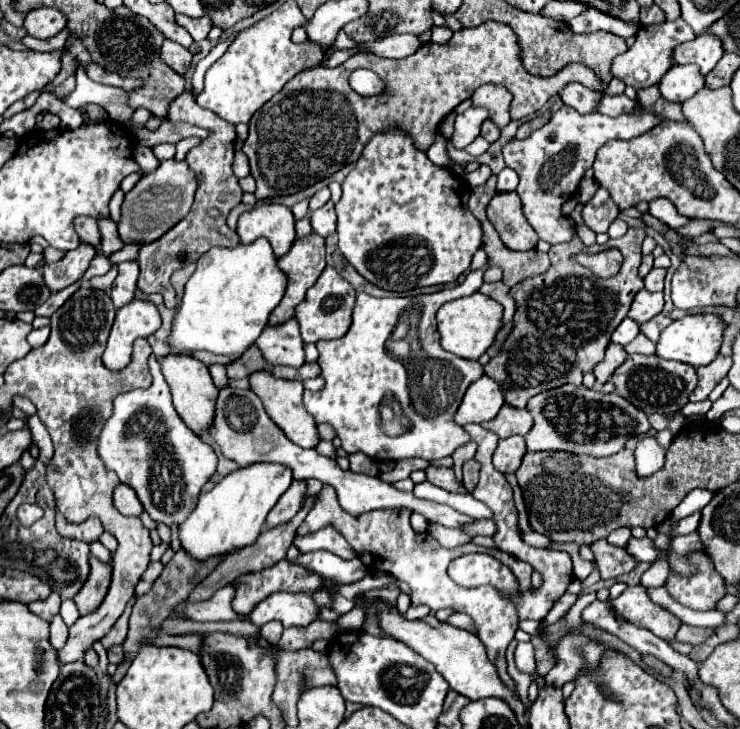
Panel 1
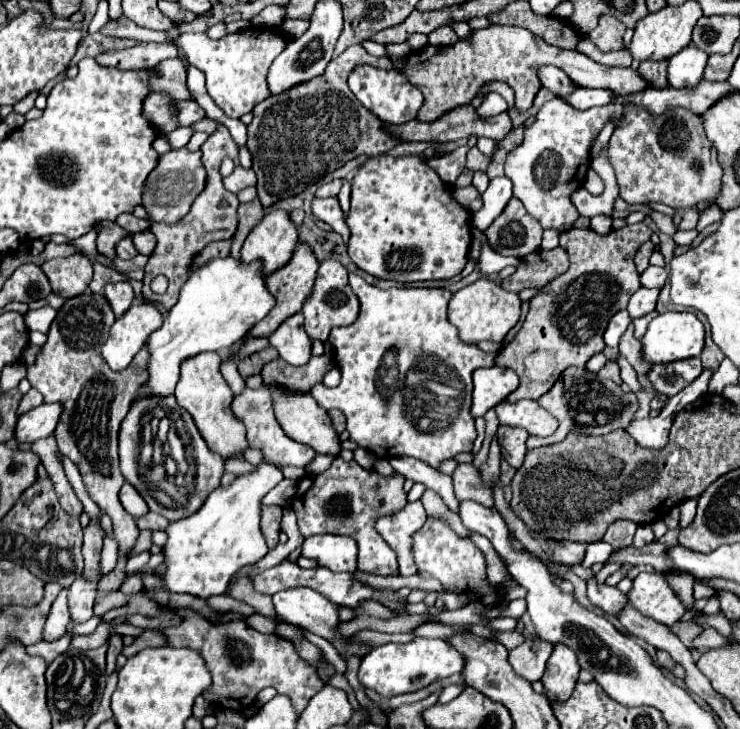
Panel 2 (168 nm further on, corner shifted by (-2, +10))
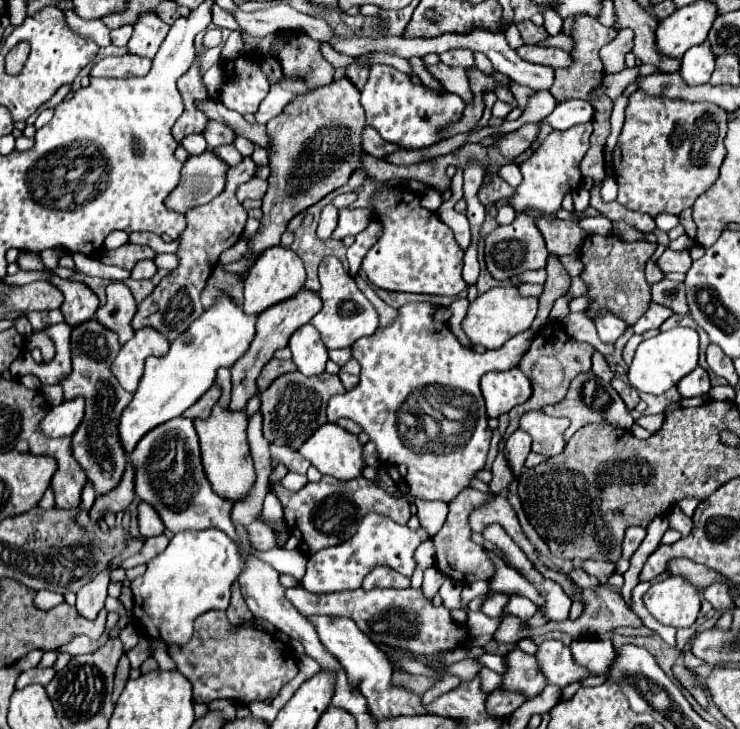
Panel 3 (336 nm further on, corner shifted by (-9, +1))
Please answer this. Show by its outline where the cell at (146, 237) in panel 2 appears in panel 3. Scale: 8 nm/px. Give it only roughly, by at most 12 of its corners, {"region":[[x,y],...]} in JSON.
{"region":[[157,254],[159,268],[173,270],[179,264],[175,254]]}

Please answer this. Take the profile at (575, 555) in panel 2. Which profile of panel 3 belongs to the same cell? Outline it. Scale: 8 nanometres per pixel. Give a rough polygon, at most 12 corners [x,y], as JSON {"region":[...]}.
{"region":[[583,560],[581,568],[601,584],[613,572],[611,562]]}

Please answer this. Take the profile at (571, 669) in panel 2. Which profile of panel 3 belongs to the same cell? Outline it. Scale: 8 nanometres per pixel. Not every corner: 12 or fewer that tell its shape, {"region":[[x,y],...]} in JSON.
{"region":[[609,638],[571,642],[573,660],[605,674],[615,648]]}

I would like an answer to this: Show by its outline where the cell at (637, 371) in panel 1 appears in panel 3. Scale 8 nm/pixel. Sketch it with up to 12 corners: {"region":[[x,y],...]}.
{"region":[[697,366],[677,386],[681,398],[703,396],[709,374]]}

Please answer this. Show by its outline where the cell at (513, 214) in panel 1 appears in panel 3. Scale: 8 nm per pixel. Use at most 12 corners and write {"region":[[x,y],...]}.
{"region":[[535,218],[485,236],[485,262],[497,280],[545,268],[549,250]]}

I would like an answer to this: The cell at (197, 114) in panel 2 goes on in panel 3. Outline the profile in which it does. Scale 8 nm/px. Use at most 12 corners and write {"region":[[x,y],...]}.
{"region":[[207,122],[209,148],[231,144],[235,132],[221,122]]}

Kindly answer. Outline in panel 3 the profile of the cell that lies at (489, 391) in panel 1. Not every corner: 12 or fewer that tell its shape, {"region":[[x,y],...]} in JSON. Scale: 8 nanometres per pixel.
{"region":[[519,368],[485,374],[487,416],[499,418],[531,396]]}

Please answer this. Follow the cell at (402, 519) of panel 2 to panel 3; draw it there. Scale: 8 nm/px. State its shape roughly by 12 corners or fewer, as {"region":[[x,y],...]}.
{"region":[[371,512],[309,556],[303,588],[357,590],[379,564],[405,576],[429,534]]}

